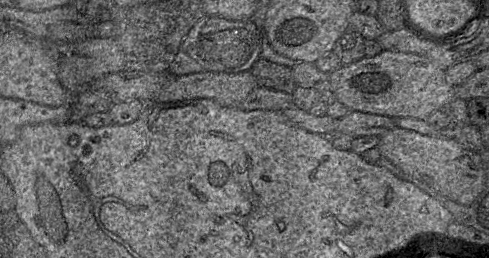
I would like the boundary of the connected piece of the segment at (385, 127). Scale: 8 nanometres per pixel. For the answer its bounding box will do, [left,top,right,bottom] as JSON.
[338,111,395,137]

